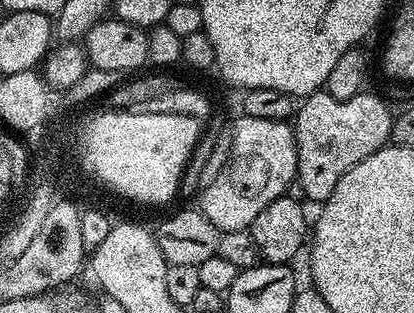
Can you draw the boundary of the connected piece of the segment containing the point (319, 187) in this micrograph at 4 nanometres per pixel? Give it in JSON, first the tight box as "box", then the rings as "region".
{"box":[292,90,395,202],"region":[[[318,90],[300,101],[292,126],[297,147],[296,180],[303,184],[306,201],[324,202],[331,194],[331,190],[335,190],[335,186],[339,186],[339,178],[343,178],[343,174],[347,174],[347,170],[351,170],[351,166],[363,162],[363,158],[375,154],[380,148],[384,148],[390,143],[395,119],[394,109],[389,109],[379,97],[372,96],[371,92],[366,90],[350,100],[340,100],[331,98],[329,92]]]}

